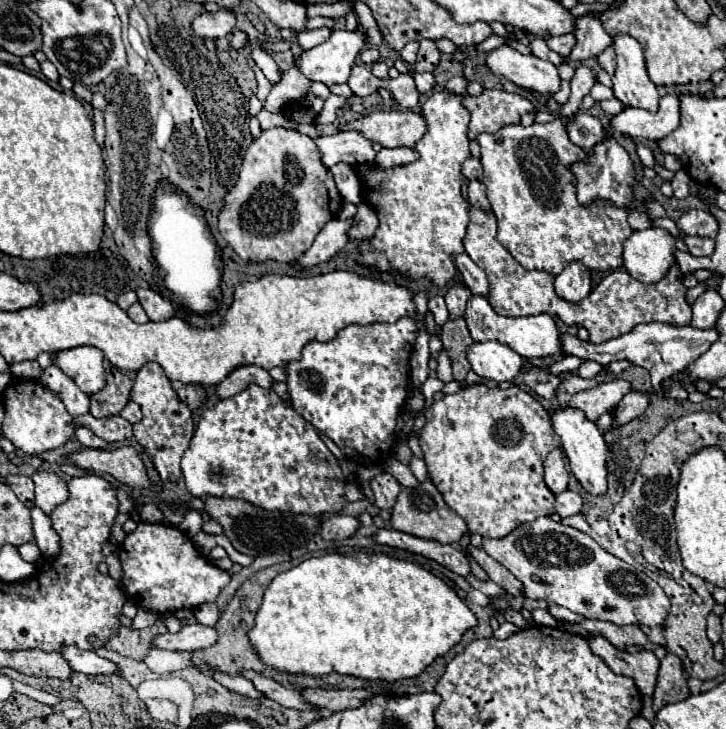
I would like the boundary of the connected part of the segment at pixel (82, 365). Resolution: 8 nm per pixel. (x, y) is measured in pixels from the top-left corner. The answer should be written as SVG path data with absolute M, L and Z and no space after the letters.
M85 345L67 349L55 357L55 365L59 365L59 369L63 369L63 373L67 373L67 377L71 377L87 395L95 395L107 385L103 361L105 357L101 349Z

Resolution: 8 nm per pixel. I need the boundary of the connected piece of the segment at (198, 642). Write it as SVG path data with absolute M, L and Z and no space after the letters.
M201 623L185 625L179 633L163 633L151 639L151 645L167 651L197 651L207 649L217 641L217 631Z

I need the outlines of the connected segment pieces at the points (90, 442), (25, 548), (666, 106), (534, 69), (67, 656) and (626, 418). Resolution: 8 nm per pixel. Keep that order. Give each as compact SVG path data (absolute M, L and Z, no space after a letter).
M77 427L75 431L75 437L85 445L85 447L91 447L91 449L105 449L107 443L103 439L99 439L97 435L93 435L89 429L85 427Z
M25 543L25 545L19 547L19 555L23 557L23 561L33 563L33 561L37 561L41 557L41 551L39 551L39 547L35 543Z
M663 95L657 113L627 107L613 117L610 127L614 132L631 138L661 139L679 127L679 95Z
M501 45L487 57L487 67L495 75L503 75L519 87L537 91L545 97L559 91L559 69L551 61L543 61L535 55L523 55L507 45Z
M65 645L59 649L63 659L71 665L73 671L81 671L87 675L107 675L107 673L119 673L119 667L107 659L101 659L93 651L83 651L77 645Z
M627 393L621 401L619 401L619 405L615 407L615 411L611 413L613 415L613 421L615 421L615 425L611 425L613 429L615 427L621 427L621 425L625 425L625 423L629 423L631 419L635 419L635 417L639 417L645 409L647 409L647 405L649 405L649 393Z

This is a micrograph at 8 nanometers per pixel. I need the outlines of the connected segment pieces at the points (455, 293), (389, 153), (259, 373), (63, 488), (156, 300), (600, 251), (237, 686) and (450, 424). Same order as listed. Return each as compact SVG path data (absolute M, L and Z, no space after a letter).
M455 285L447 291L445 295L445 303L447 303L447 311L449 311L449 319L457 319L465 315L465 305L467 299L471 297L471 291L463 285Z
M399 147L399 149L381 149L375 157L375 165L381 167L381 169L387 169L387 167L397 167L397 165L405 165L405 163L411 163L419 157L419 153L415 149L409 149L409 147Z
M241 365L239 369L233 369L219 385L215 385L215 393L219 399L227 399L239 391L243 391L249 383L257 383L261 387L271 387L273 379L271 375L257 367L257 365Z
M38 471L31 476L35 483L35 505L43 509L43 513L51 515L51 511L61 505L63 501L67 501L69 493L67 493L67 481L55 473L42 471L42 475Z
M137 289L137 295L139 295L139 303L143 305L147 317L151 321L165 321L169 317L175 315L175 307L171 301L163 299L157 291L153 289Z
M555 119L553 123L547 123L547 125L537 125L533 123L531 127L523 127L523 125L509 125L509 127L503 127L501 131L493 133L493 135L479 135L477 141L481 145L481 163L483 163L483 171L485 171L485 177L483 177L483 183L487 187L487 197L491 201L491 209L497 217L497 241L529 271L547 271L551 275L559 275L571 261L581 261L589 271L599 271L599 273L605 273L605 271L615 271L623 265L623 243L625 239L633 233L629 221L627 221L627 211L625 209L619 209L617 205L611 205L611 201L593 201L591 205L579 205L577 201L577 193L575 193L575 177L573 173L569 171L573 163L577 161L583 161L587 163L587 153L577 147L575 143L571 143L571 139L567 137L567 131L561 127L563 121L561 119Z
M213 671L211 675L213 675L215 681L219 681L221 685L225 685L227 689L231 689L231 691L235 691L235 693L239 693L239 695L245 695L245 697L251 697L251 699L263 699L263 697L265 697L263 693L259 693L259 691L255 689L255 685L251 685L251 681L247 681L247 679L241 677L241 675L231 677L231 675L225 675L225 673L219 673L219 671Z
M473 385L459 393L445 395L425 411L425 427L419 431L419 443L425 453L431 483L439 489L445 503L469 527L469 533L501 539L521 523L531 523L541 515L555 513L555 495L543 481L543 461L549 451L561 447L559 435L553 431L551 417L543 405L523 387L507 389Z

